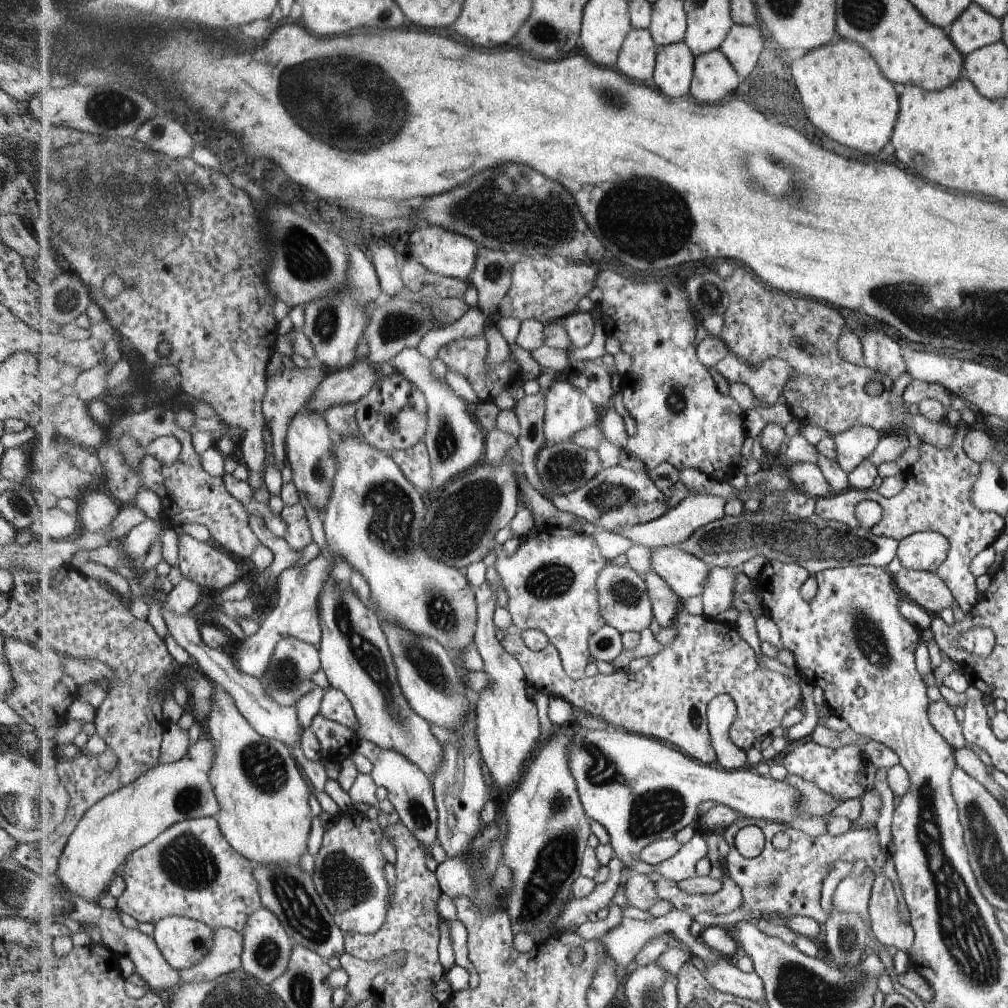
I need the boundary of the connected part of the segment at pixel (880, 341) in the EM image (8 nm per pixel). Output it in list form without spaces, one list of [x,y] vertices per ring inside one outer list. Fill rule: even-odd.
[[[870,331],[862,337],[866,366],[879,371],[892,381],[906,372],[903,350],[883,332]]]

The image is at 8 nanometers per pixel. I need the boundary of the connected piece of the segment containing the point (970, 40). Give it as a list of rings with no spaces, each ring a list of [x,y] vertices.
[[[970,5],[947,28],[951,42],[963,54],[973,53],[1002,38],[1001,20],[977,5]]]

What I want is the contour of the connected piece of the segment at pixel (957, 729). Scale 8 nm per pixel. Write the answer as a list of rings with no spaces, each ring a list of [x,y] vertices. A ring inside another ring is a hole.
[[[942,698],[930,702],[929,719],[931,726],[946,739],[952,749],[969,746],[962,735],[960,722],[953,715],[953,709]]]

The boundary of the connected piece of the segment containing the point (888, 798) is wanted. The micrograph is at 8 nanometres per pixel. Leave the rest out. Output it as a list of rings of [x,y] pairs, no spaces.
[[[879,768],[877,772],[877,782],[875,782],[875,790],[881,792],[883,796],[883,810],[881,810],[881,816],[879,820],[874,823],[874,827],[877,828],[877,840],[879,840],[879,847],[883,855],[889,859],[891,849],[893,844],[891,844],[891,835],[890,835],[890,822],[892,817],[892,811],[894,807],[894,800],[891,790],[886,783],[886,769]]]

